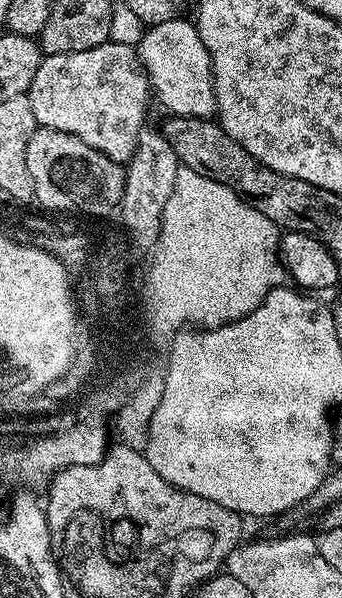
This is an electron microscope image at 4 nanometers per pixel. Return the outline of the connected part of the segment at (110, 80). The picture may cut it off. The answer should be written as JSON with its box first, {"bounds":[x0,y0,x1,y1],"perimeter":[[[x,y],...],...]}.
{"bounds":[26,40,149,164],"perimeter":[[[110,40],[97,48],[89,48],[89,52],[46,55],[40,61],[37,76],[33,76],[33,84],[26,92],[39,126],[69,132],[120,164],[130,162],[135,155],[137,136],[145,125],[146,118],[143,117],[147,114],[147,94],[149,98],[147,75],[139,64],[136,47]]]}

